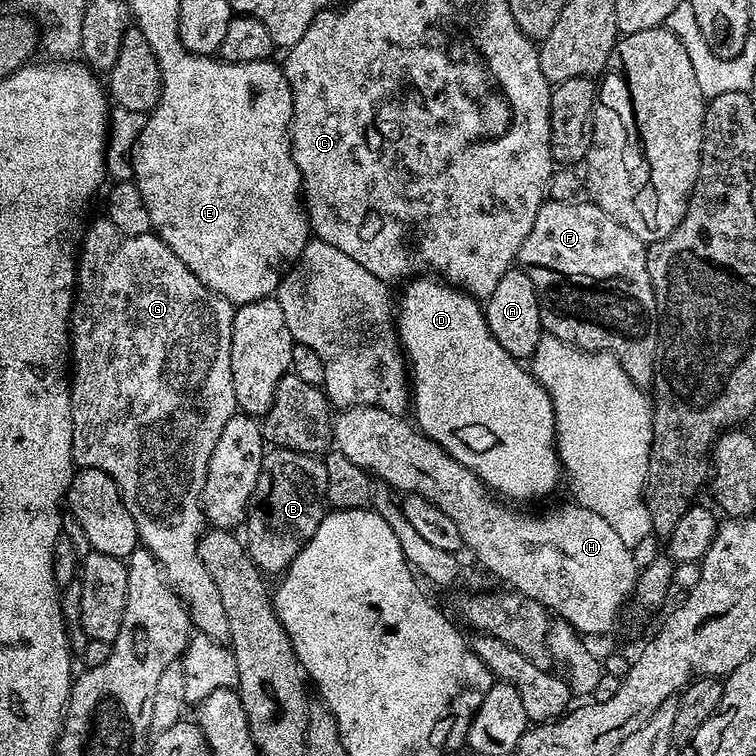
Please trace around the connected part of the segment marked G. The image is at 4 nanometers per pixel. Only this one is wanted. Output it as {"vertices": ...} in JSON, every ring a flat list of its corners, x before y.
{"vertices":[[99,218,92,225,89,223,83,229,80,247,78,249,78,263,76,265,76,291,72,301,72,319,70,321,70,387,72,389,72,463,80,468,97,468,106,474,110,474,110,478,118,486,122,502,126,506,126,510,130,510,130,518,134,518,134,526,139,543,147,548,148,553,160,563,160,569,164,572,164,579,172,585,175,593,179,596,180,601,188,608,188,617,192,620,192,627,197,633,211,640,227,641,230,634,230,622,226,622,226,609,222,607,222,598,218,595,218,586,214,586,214,578,210,578,210,574,206,571,206,566,202,566,202,558,198,558,198,542,200,535,206,530,206,521,204,511,200,505,200,495,202,494,202,486,206,482,206,466,210,462,210,454,214,454,214,442,218,442,218,434,222,434,222,426,226,426,226,422,230,422,230,418,236,415,238,409,236,407,236,399,234,398,234,378,230,370,230,342,232,341,232,314,234,305,226,298,222,298,214,290,210,290,202,282,198,282,198,278,194,278,194,274,190,270,190,266,186,266,186,262,182,262,182,258,178,258,178,254,174,254,174,250,170,250,170,246,166,246,166,242,162,242,159,236,152,232,146,234,138,234,131,236,130,234,122,234,122,230,118,230,118,226,114,226,114,222,110,222,106,218]]}

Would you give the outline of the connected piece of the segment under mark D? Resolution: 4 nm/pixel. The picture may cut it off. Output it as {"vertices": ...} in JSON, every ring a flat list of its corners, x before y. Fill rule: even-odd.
{"vertices":[[432,278,421,279,412,286,413,288,405,294,404,301,401,304,399,301,398,304,398,335,406,353,407,363,410,365,410,408,413,413,416,411,415,427,440,446,446,454,450,454,450,458,454,458,466,470,475,474,497,497,508,502,516,502,512,500,540,500,543,496,550,495,555,490,556,483,562,480,560,457,556,455,556,419,550,394,521,361,506,354,506,350,498,346,498,338,490,334,481,301,476,297,460,291,459,288,447,282,437,282]]}

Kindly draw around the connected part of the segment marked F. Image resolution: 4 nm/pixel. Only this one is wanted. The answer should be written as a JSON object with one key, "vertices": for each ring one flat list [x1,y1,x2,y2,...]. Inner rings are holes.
{"vertices":[[545,199,544,204,538,210,538,218,534,218,534,226,530,226,530,234,526,234,526,242,516,255,516,264,531,278,536,287,536,293,540,295,540,326,547,335,558,338,567,344,573,344,575,348,583,352,608,352,619,362,622,370,630,374,630,378,640,388,647,389,652,382,654,374,654,362,656,361,656,333,658,331,658,313,656,311,656,295,650,282,648,273,648,249,644,241,639,240,626,226,622,226,610,214,603,212,598,205,591,202,576,204,566,200]]}

